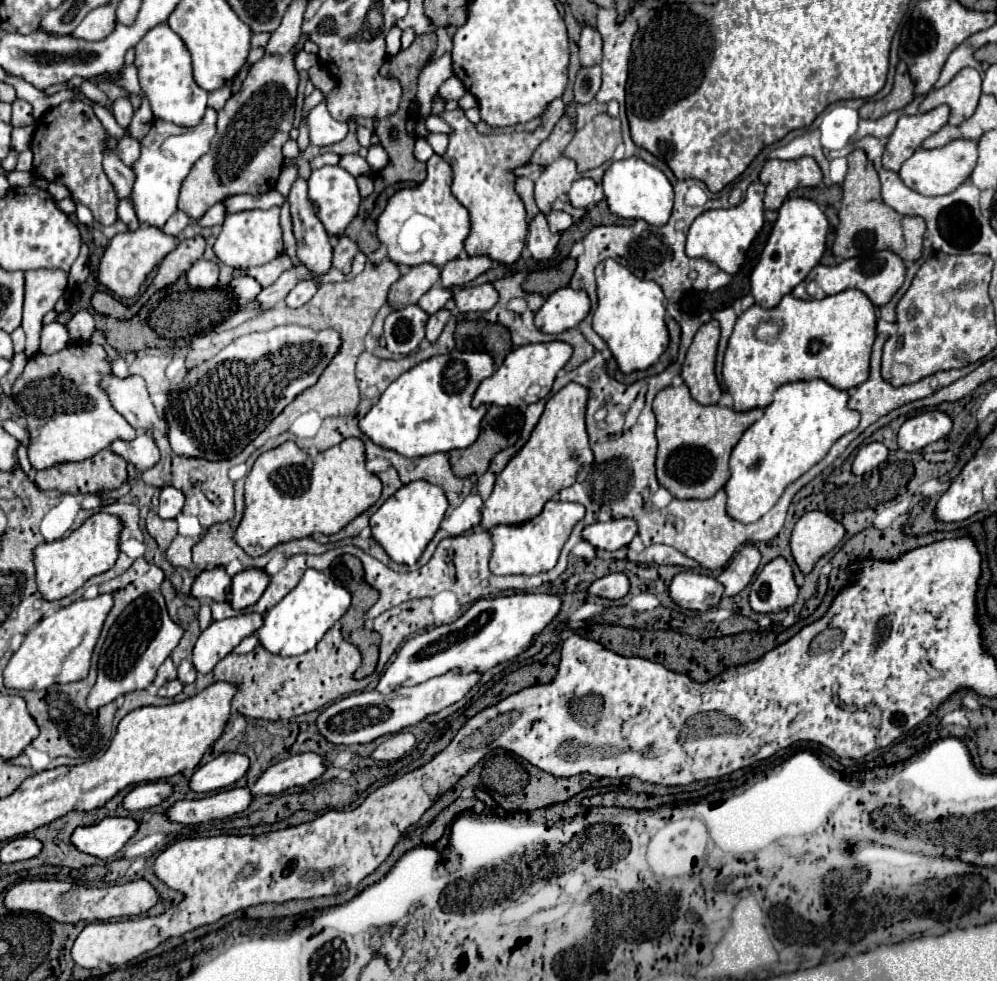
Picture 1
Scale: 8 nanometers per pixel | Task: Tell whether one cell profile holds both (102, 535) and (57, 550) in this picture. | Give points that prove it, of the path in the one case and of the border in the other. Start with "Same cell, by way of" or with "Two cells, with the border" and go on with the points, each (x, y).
Same cell, by way of (79, 545)

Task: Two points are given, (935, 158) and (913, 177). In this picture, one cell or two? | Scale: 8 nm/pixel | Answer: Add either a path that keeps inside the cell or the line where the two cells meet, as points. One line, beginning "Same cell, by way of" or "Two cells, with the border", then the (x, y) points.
Same cell, by way of (922, 165)

